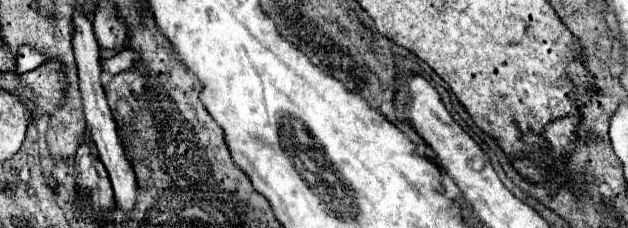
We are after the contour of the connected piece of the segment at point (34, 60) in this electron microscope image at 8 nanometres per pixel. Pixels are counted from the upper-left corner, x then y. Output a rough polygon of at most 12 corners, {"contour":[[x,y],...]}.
{"contour":[[29,45],[19,49],[17,73],[23,75],[43,65],[45,57]]}

